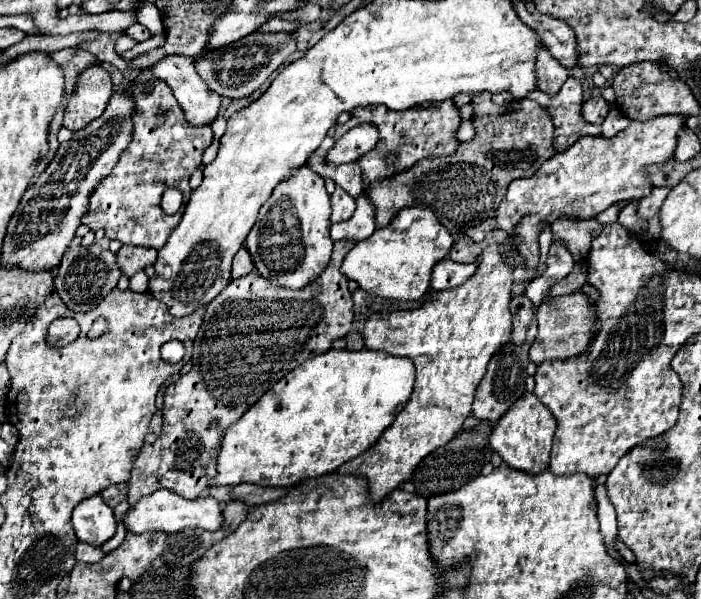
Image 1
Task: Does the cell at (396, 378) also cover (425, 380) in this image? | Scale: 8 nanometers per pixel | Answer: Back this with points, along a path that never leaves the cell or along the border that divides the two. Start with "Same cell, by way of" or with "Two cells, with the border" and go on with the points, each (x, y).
Two cells, with the border (396, 418), (411, 399), (416, 376), (414, 364), (409, 358), (369, 350)

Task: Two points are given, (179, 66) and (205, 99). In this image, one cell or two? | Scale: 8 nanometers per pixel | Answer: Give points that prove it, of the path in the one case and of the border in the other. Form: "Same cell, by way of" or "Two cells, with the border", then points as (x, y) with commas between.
Same cell, by way of (191, 85)

